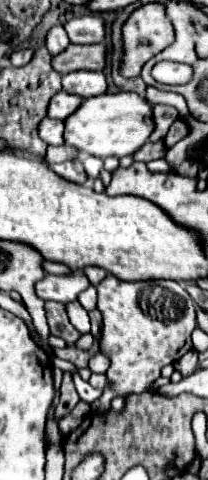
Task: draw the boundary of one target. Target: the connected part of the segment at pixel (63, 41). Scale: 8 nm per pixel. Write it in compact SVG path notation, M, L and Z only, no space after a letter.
M62 25L52 27L50 33L48 33L48 37L46 37L46 47L48 47L48 51L50 51L52 55L58 55L58 53L62 53L68 45L70 45L70 39L68 39L66 29L64 29Z

